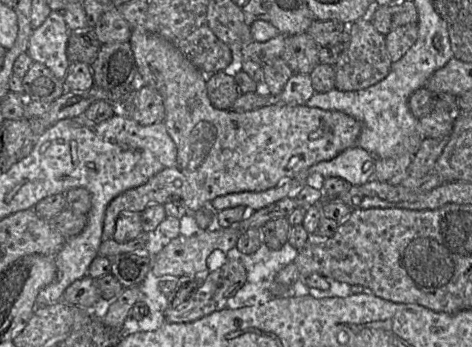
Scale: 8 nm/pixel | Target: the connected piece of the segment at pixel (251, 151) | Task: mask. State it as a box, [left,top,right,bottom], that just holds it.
[102,29,361,241]

